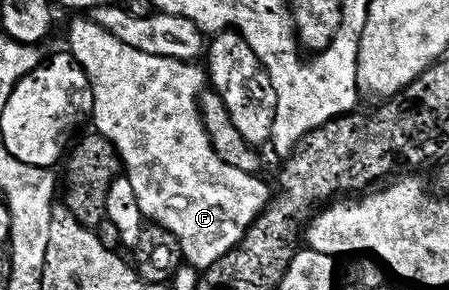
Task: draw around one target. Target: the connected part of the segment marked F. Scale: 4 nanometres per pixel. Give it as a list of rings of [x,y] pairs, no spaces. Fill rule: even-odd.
[[[75,16],[72,18],[75,19],[72,20],[71,27],[67,30],[67,42],[71,45],[68,46],[70,54],[81,64],[81,68],[85,68],[91,81],[94,129],[101,136],[105,136],[105,140],[109,140],[113,144],[113,148],[117,148],[125,177],[129,180],[129,184],[133,184],[133,193],[137,196],[137,204],[141,208],[144,219],[148,223],[162,227],[163,230],[173,232],[173,236],[177,236],[186,265],[193,266],[200,272],[208,270],[213,264],[217,264],[217,260],[221,260],[221,256],[228,254],[247,235],[251,225],[263,215],[264,210],[267,209],[267,203],[273,197],[272,187],[270,190],[262,182],[262,177],[249,172],[241,172],[241,168],[232,168],[229,164],[225,164],[225,160],[221,160],[221,156],[217,156],[217,152],[209,140],[209,132],[203,123],[203,113],[199,111],[199,99],[202,98],[203,91],[209,86],[209,74],[204,67],[202,70],[195,62],[182,62],[176,58],[149,56],[149,52],[137,52],[137,48],[129,48],[129,44],[117,40],[117,36],[113,36],[104,26],[97,24],[94,17]]]

